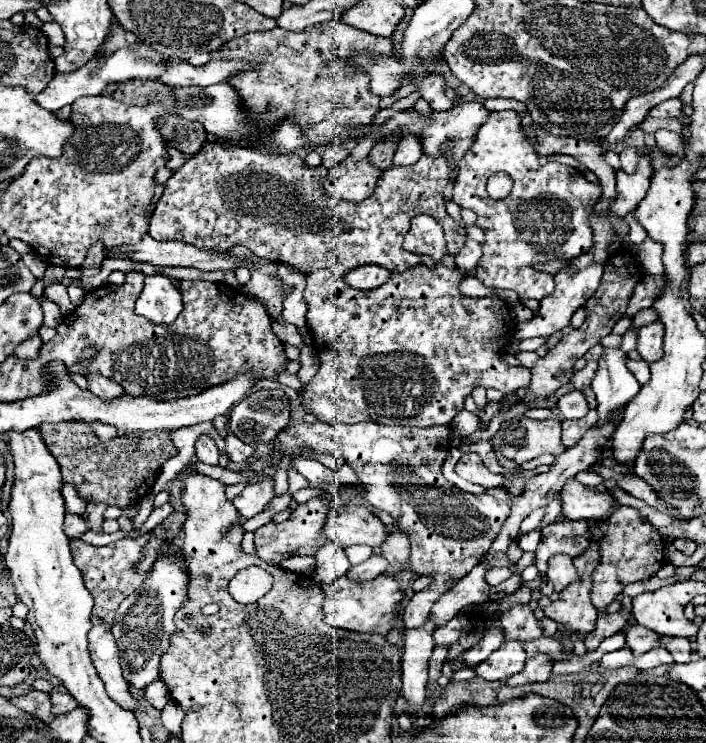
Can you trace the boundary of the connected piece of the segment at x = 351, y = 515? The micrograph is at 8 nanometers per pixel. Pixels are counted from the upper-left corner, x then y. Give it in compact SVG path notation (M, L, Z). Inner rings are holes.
M334 505L324 533L344 547L370 545L376 549L382 547L384 539L388 539L390 529L362 505Z

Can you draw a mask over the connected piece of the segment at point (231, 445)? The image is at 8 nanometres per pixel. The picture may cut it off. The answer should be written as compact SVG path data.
M232 433L226 437L226 451L228 451L228 459L236 461L236 463L248 461L254 455L254 447L248 445L248 443L244 443L244 441L240 441Z

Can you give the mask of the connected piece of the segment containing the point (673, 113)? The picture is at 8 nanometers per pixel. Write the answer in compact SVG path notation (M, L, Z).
M668 99L668 101L652 107L650 115L652 117L678 117L678 119L682 119L682 123L688 123L688 117L682 115L682 103L680 103L680 99Z

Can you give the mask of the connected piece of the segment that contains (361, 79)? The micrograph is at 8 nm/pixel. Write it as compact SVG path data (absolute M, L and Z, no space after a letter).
M340 19L328 21L328 23L320 23L316 27L308 27L300 33L292 33L292 31L284 31L280 27L274 27L272 31L260 31L260 33L248 33L242 37L232 39L228 45L224 45L220 51L216 51L212 55L212 59L246 59L252 61L256 53L260 53L262 57L258 59L258 63L262 67L258 67L256 71L246 71L240 73L236 77L232 77L228 83L232 83L234 89L238 89L242 101L246 103L246 107L252 111L252 119L264 127L264 125L272 125L276 121L280 121L286 115L292 115L298 119L298 123L306 129L304 131L304 141L312 147L324 145L324 143L338 143L350 137L350 127L356 125L366 125L374 119L376 109L380 107L380 97L376 97L370 87L368 81L370 77L360 71L358 67L348 67L348 57L352 51L358 49L368 49L368 51L384 51L390 53L392 51L392 41L386 37L378 37L360 29L354 29L346 23L342 23Z

